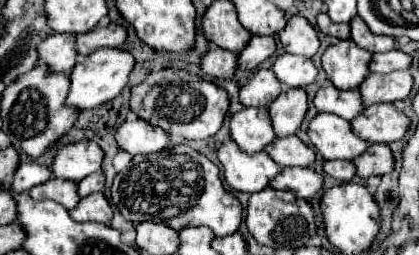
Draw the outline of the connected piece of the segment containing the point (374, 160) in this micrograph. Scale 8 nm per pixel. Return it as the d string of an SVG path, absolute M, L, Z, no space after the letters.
M370 145L360 159L354 159L358 175L368 179L372 175L388 175L394 171L394 155L388 145Z

